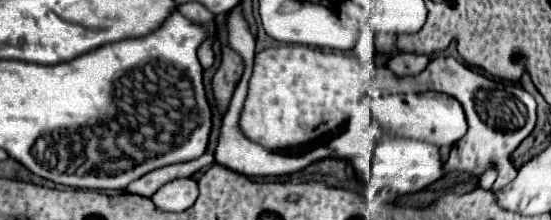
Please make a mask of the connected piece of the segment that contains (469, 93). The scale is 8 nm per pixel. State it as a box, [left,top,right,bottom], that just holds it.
[387,56,535,192]

